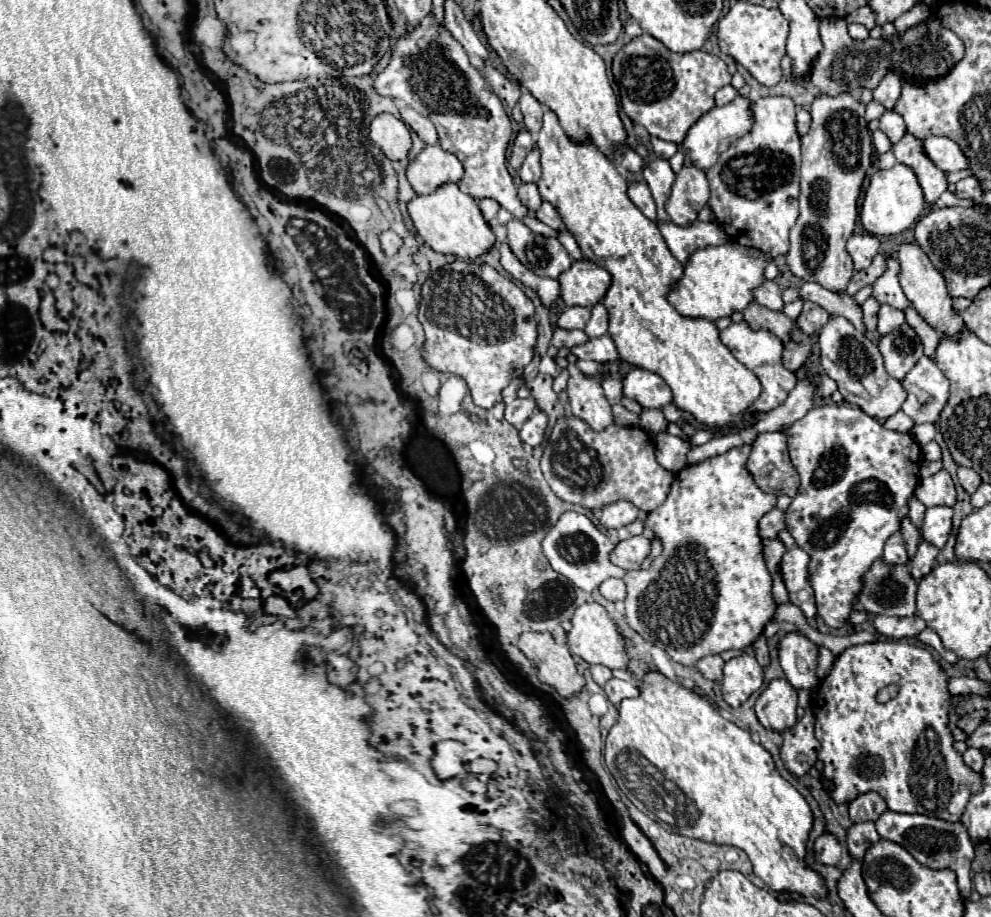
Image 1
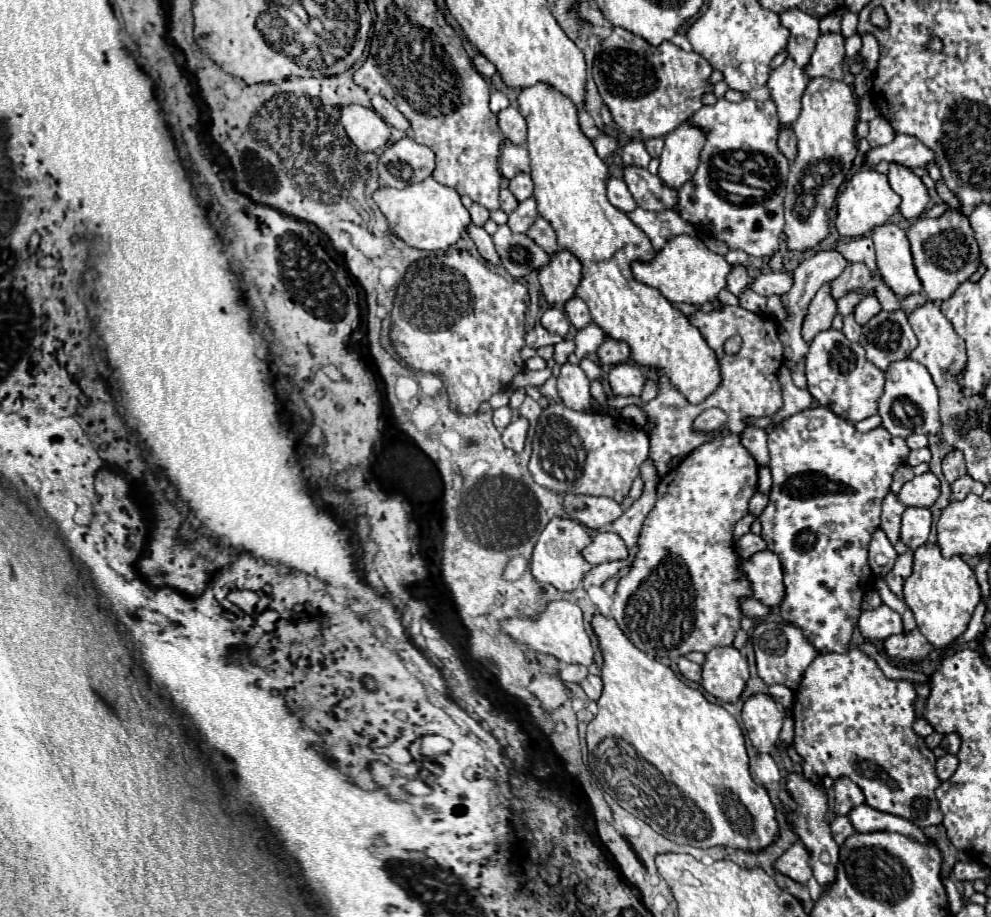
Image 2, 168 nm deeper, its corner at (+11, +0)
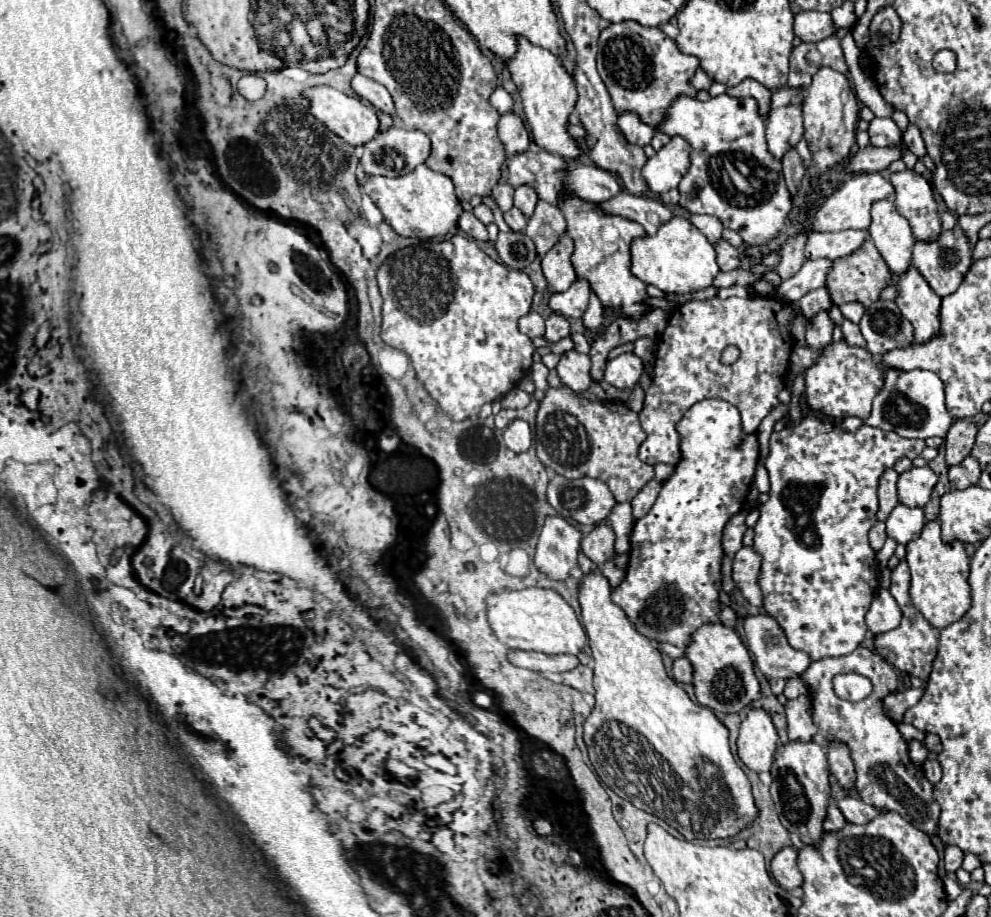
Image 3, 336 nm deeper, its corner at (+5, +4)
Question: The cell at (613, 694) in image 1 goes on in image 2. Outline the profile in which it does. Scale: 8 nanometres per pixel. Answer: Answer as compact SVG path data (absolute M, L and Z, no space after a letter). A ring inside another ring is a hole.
M587 676L579 686L585 690L585 694L589 696L589 700L597 700L601 696L603 684L601 684L601 678L599 676Z

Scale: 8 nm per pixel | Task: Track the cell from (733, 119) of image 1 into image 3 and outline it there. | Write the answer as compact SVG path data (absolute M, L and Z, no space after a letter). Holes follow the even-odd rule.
M673 136L671 142L665 144L653 158L649 158L643 168L643 178L647 180L649 188L655 194L677 188L689 170L689 156L691 144L681 136Z

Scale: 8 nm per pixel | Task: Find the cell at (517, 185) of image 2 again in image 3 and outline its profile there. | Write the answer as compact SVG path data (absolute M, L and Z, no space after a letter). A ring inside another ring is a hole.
M523 184L523 186L517 186L517 188L515 188L515 206L517 206L525 216L531 216L531 214L533 214L537 200L539 200L539 196L537 196L537 192L535 192L533 186Z

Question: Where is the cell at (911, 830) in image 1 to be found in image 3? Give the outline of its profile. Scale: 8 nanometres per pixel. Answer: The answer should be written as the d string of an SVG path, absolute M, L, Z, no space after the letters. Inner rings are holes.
M845 796L839 800L839 808L843 812L843 816L851 822L851 824L867 824L871 822L879 810L875 806L865 804L861 798L857 796Z

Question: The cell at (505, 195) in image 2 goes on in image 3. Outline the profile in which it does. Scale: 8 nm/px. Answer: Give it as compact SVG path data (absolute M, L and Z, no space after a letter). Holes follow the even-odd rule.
M497 184L493 188L493 198L501 208L501 212L507 212L513 208L513 188L509 184Z

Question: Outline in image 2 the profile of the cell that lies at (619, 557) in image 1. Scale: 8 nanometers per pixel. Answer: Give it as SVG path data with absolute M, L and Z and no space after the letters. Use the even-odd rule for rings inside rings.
M599 532L591 540L591 544L581 550L581 556L589 564L597 566L597 564L603 564L603 562L627 558L627 546L617 534L613 534L613 532Z

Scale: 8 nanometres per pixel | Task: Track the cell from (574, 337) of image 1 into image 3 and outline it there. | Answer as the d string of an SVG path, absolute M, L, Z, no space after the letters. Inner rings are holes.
M529 312L527 316L523 316L519 320L519 330L523 334L527 334L529 338L537 338L537 336L545 334L545 322L537 312Z

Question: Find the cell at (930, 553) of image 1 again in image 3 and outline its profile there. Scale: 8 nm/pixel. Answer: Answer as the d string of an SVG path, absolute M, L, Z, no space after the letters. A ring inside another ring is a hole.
M901 560L897 564L897 568L891 572L891 588L889 588L889 592L897 600L897 604L901 606L903 620L901 620L899 628L875 636L875 650L891 666L895 666L897 670L903 670L909 676L917 676L917 678L927 680L929 672L931 672L931 664L933 664L933 660L937 656L937 648L939 648L939 630L931 628L931 624L927 624L923 614L911 604L911 598L909 598L909 574L911 572L909 572L909 566L907 566L907 560Z

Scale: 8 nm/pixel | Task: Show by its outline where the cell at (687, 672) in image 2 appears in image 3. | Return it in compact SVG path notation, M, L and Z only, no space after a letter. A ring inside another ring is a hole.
M677 658L673 662L673 678L681 684L687 684L693 680L693 664L687 658Z

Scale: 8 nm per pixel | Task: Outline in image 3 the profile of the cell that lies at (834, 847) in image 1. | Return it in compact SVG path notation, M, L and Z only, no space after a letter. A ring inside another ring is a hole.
M793 846L783 848L781 852L775 854L771 868L773 868L773 878L781 888L795 890L797 886L803 884L803 874L799 872L799 866L797 866L797 856L799 856L799 850Z

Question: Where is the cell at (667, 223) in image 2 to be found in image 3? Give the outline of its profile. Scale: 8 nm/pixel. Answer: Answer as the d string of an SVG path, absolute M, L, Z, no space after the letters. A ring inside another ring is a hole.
M623 190L619 196L603 202L601 208L607 214L619 214L619 216L623 216L627 220L639 222L647 230L649 236L653 236L665 222L669 222L675 216L659 200L649 200L649 198L633 196L627 190Z

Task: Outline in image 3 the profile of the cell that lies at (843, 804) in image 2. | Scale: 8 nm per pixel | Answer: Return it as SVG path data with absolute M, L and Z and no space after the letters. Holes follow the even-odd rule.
M831 744L827 748L827 758L829 758L829 770L837 778L839 786L843 790L853 790L855 788L855 768L853 768L853 760L849 756L847 746Z

